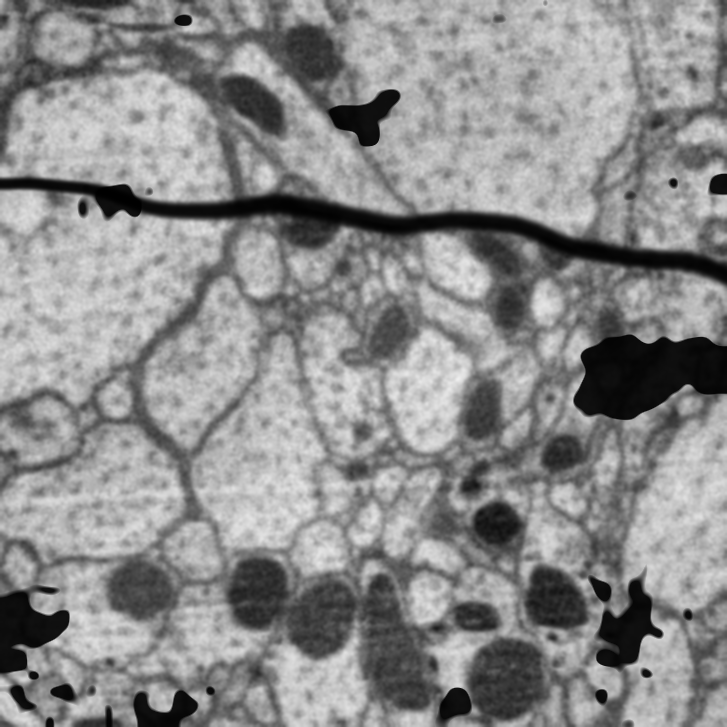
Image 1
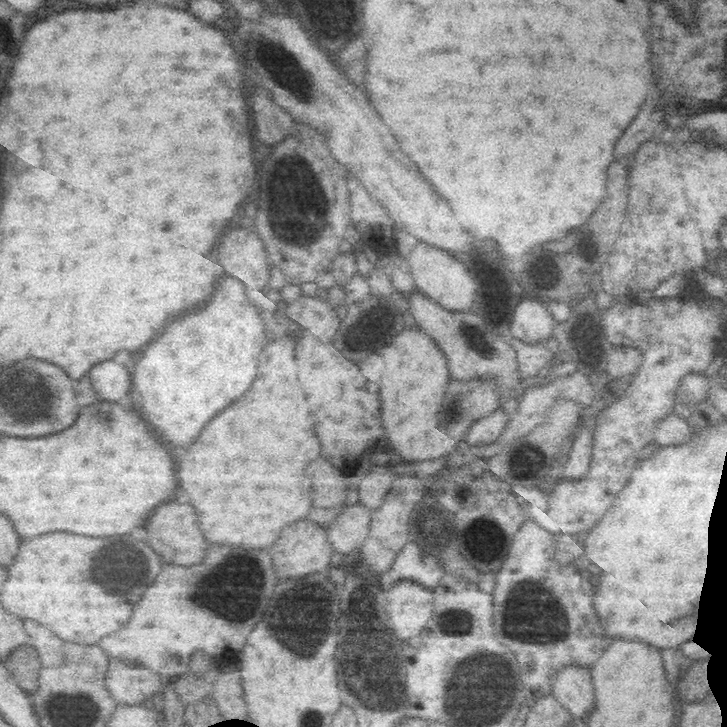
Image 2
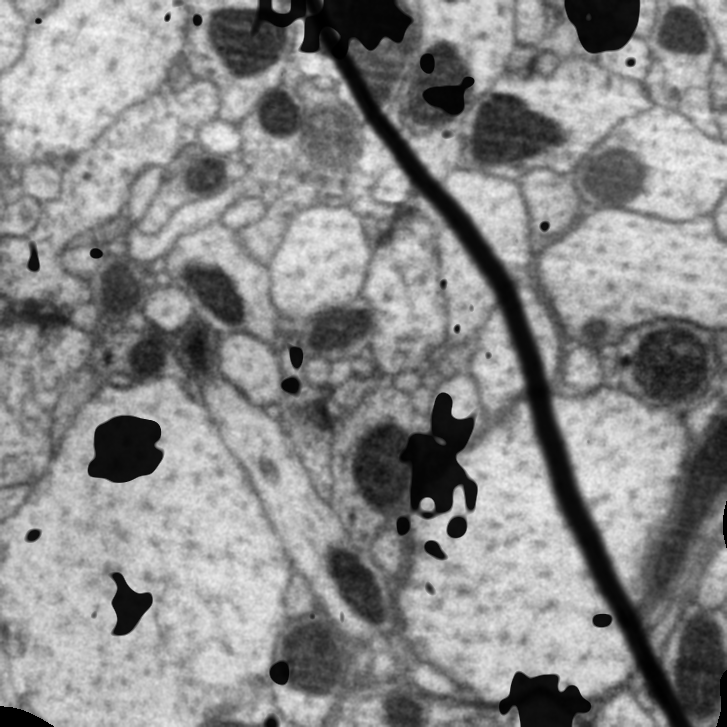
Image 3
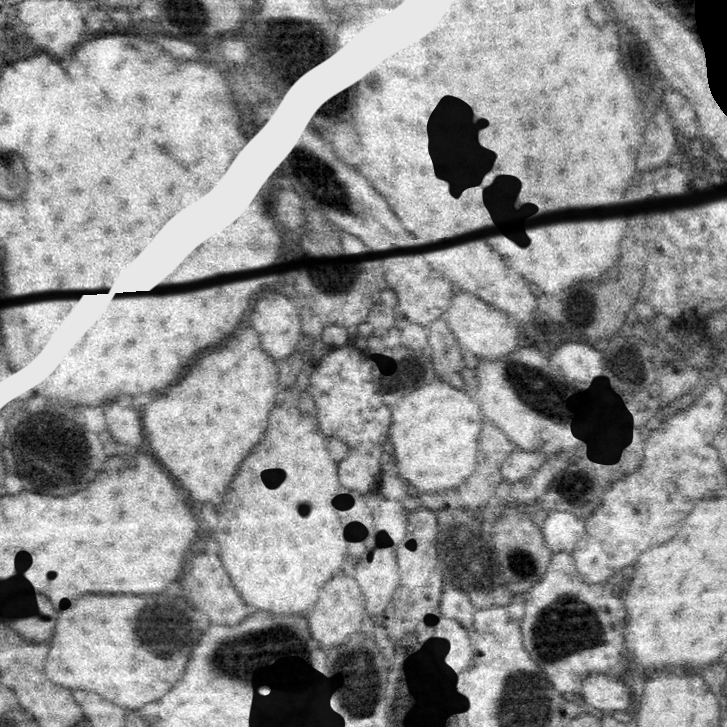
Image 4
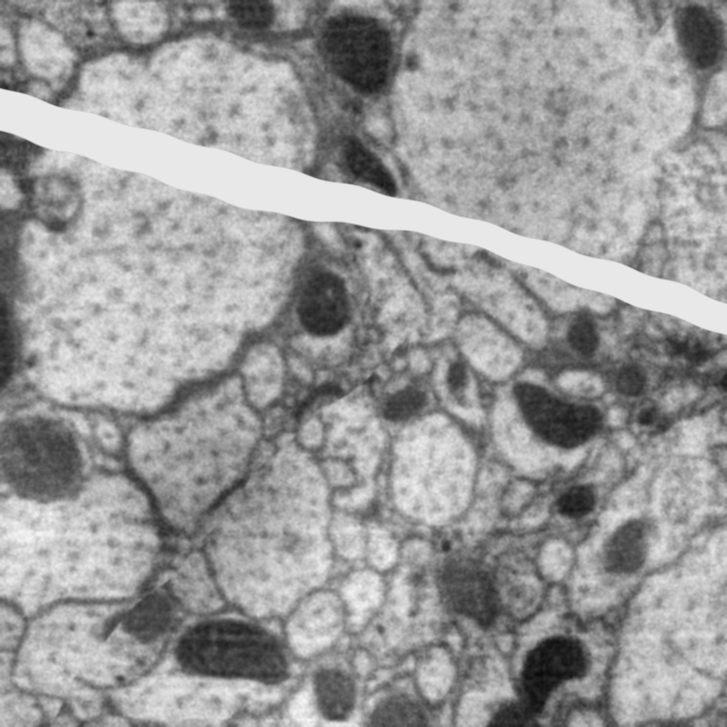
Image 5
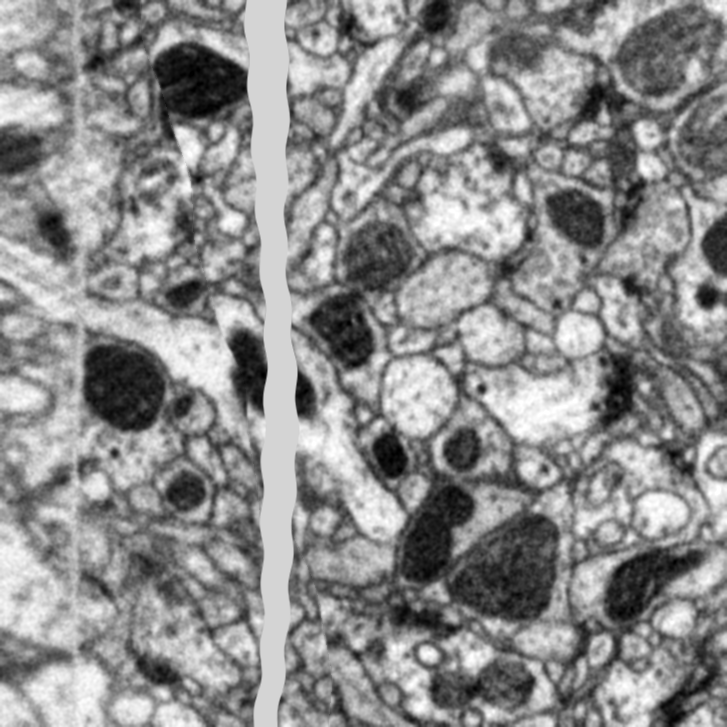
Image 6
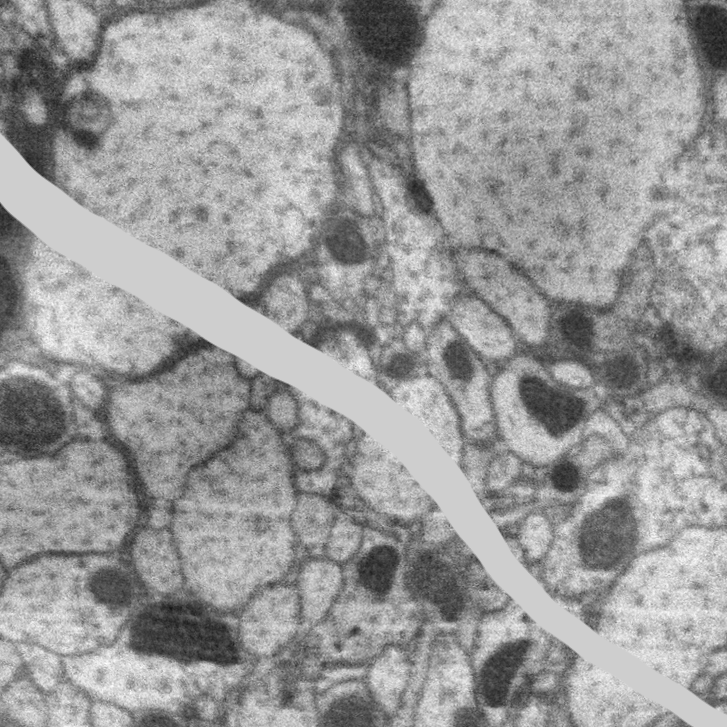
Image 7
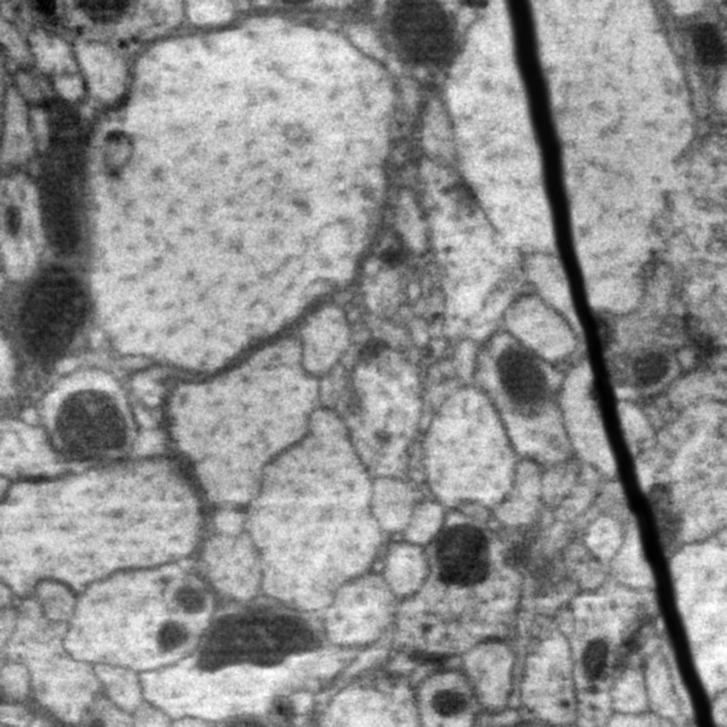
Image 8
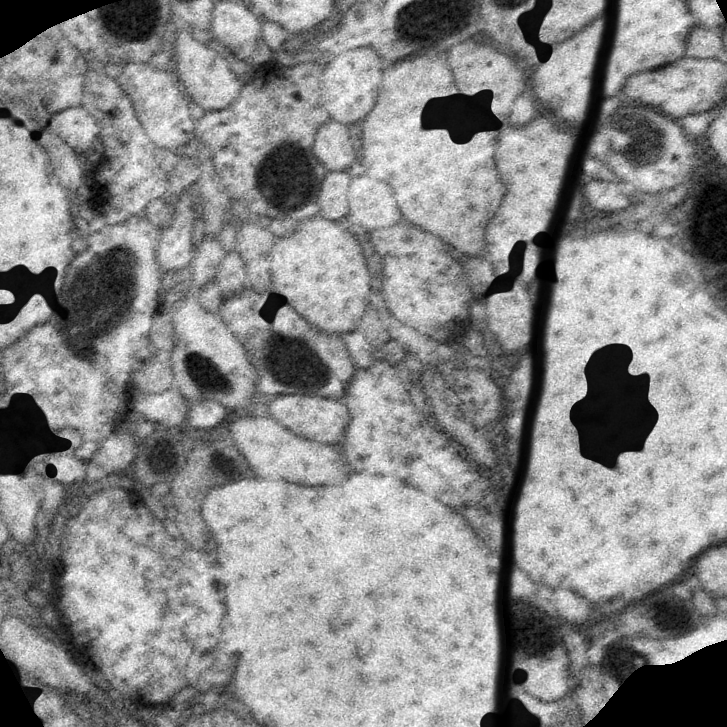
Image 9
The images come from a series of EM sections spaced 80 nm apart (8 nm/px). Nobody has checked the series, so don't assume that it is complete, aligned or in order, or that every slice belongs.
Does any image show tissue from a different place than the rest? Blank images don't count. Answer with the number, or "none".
6

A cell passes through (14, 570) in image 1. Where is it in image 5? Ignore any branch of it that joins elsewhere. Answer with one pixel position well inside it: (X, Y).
(4, 627)

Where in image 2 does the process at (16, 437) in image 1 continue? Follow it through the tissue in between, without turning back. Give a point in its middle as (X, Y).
(31, 397)

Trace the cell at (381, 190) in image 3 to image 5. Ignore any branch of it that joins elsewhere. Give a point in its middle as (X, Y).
(382, 547)

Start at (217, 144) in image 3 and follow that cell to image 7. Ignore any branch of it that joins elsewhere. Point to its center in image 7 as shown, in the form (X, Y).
(534, 536)

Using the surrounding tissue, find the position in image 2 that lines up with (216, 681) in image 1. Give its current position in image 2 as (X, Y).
(192, 662)

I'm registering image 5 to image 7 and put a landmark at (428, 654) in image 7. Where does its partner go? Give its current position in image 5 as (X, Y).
(466, 667)

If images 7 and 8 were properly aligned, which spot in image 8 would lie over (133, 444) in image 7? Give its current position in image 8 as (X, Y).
(203, 448)

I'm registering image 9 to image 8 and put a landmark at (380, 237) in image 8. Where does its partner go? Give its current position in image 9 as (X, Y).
(506, 435)

